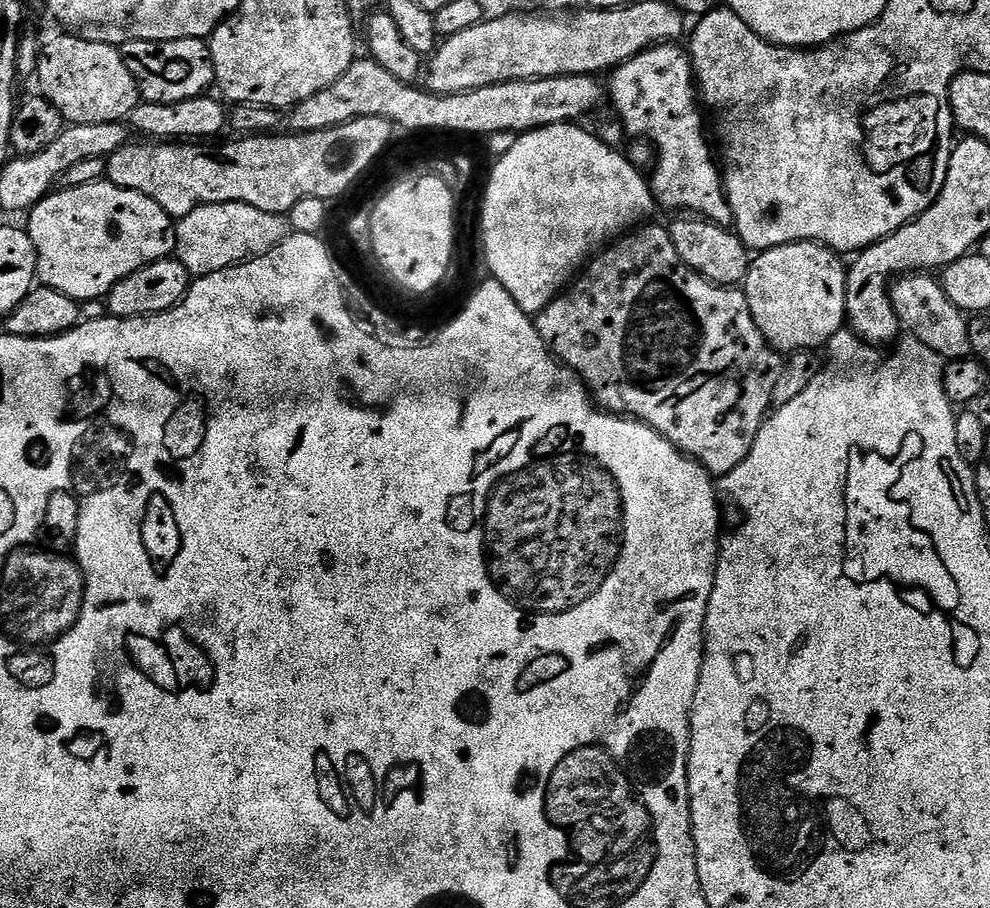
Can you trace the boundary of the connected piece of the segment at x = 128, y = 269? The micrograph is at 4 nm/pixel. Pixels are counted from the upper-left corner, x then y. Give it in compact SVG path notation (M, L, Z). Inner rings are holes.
M97 182L53 191L27 213L26 231L34 242L36 275L45 288L53 288L78 302L107 297L108 291L122 278L145 268L155 260L166 260L176 247L174 220L150 198L134 190L119 188L107 182Z

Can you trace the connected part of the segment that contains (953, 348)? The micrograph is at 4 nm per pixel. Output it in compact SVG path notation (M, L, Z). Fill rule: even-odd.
M901 275L891 285L890 295L892 309L900 327L911 339L922 342L922 346L930 346L930 350L934 350L934 354L938 354L945 361L963 360L971 353L969 317L958 306L954 306L950 298L946 298L944 287L935 275Z

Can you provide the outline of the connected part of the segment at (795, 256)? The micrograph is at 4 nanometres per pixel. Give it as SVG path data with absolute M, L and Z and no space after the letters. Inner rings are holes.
M801 242L768 248L749 263L742 291L758 330L777 353L795 354L805 350L823 349L829 338L845 327L848 273L846 264L840 260L843 259L823 244Z

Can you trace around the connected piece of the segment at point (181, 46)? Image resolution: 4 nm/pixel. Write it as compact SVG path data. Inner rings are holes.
M182 38L181 40L131 40L119 45L122 62L126 62L126 70L134 78L141 97L150 104L173 104L189 100L195 96L203 96L213 87L216 75L212 69L212 54L204 40Z

